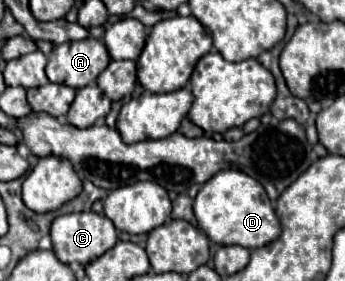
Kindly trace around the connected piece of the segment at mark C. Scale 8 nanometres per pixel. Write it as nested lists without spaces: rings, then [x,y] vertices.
[[[82,211],[82,213],[66,213],[54,219],[52,223],[52,245],[54,253],[62,263],[82,263],[88,265],[90,261],[104,255],[110,247],[116,245],[118,233],[114,223],[106,215],[98,215],[94,211]]]

